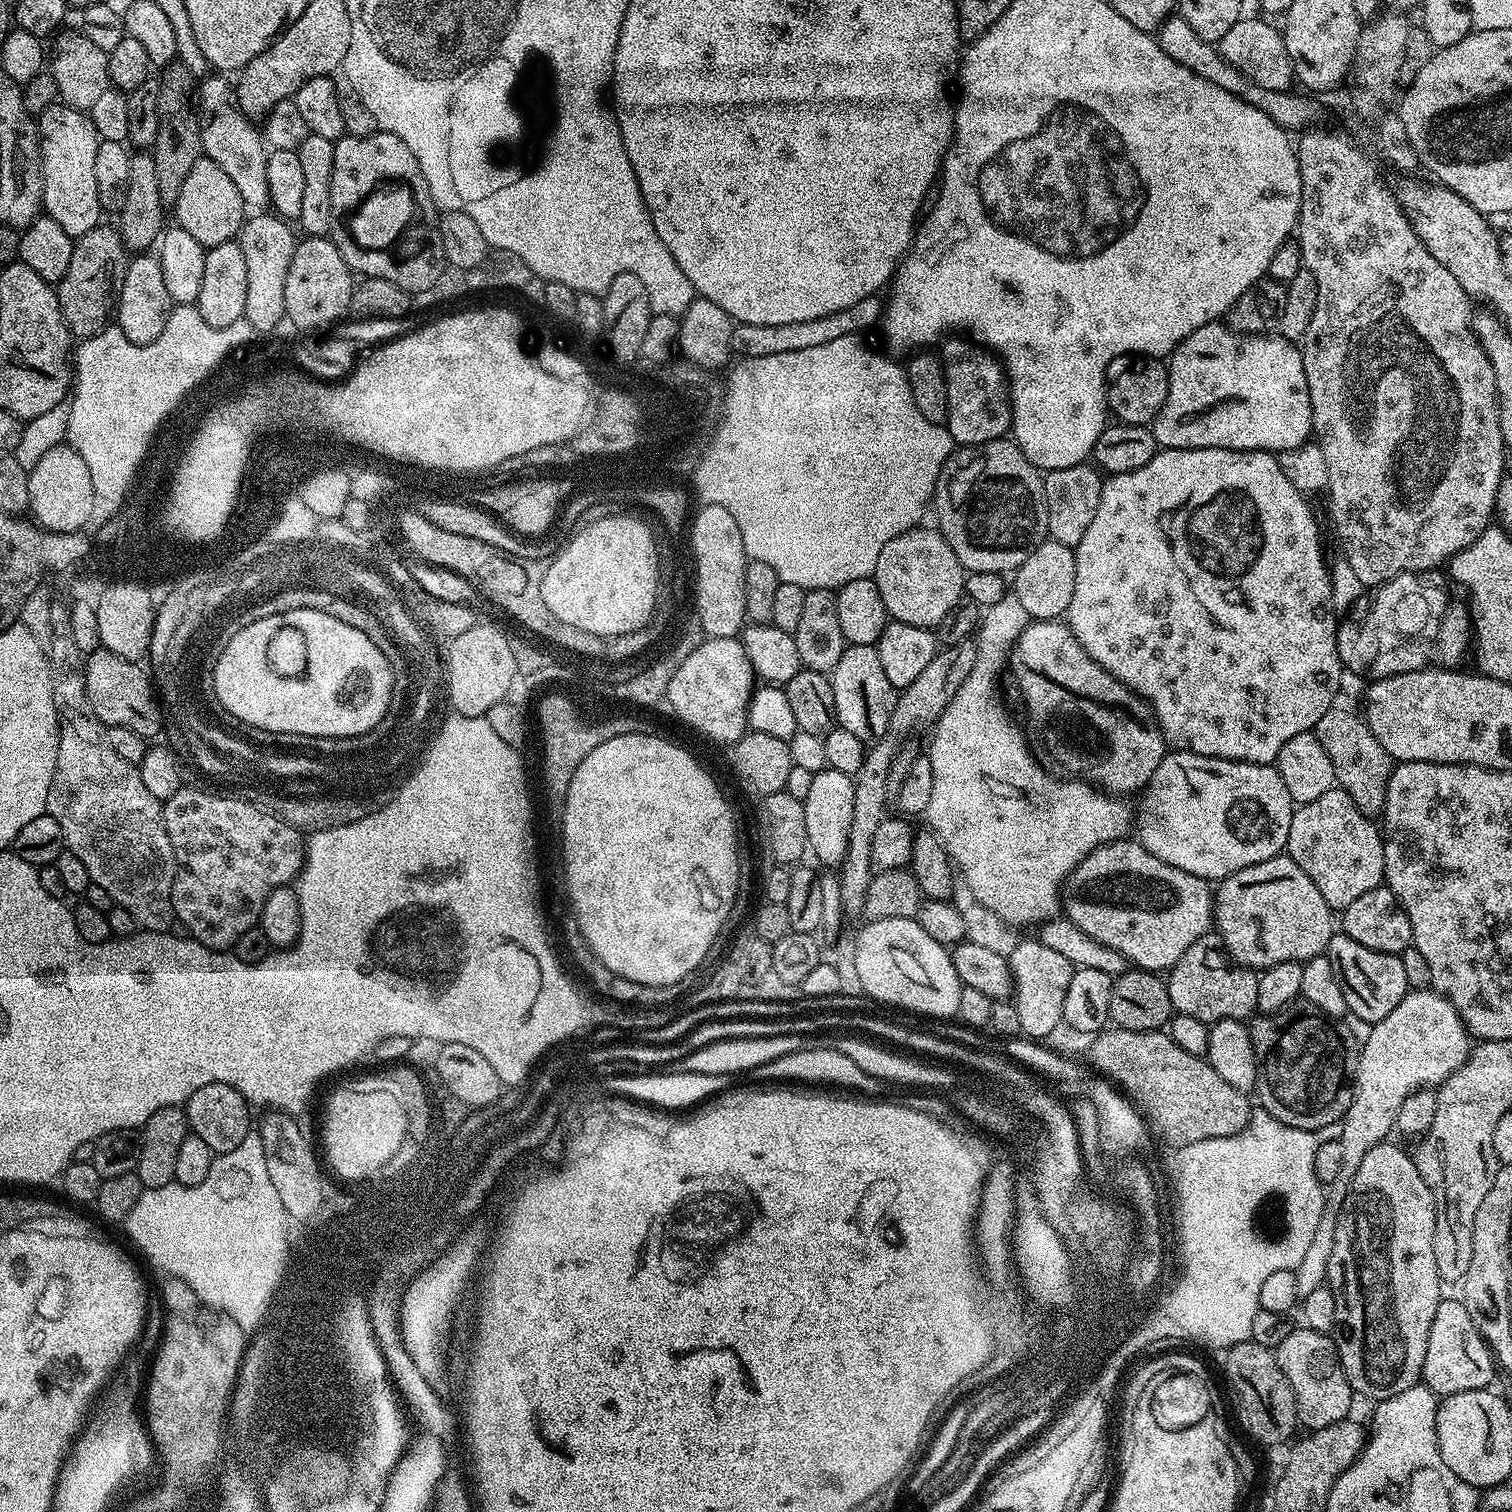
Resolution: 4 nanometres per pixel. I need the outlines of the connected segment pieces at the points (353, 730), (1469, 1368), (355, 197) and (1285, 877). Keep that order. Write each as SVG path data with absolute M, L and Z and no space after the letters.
M299 608L238 629L217 660L213 684L222 706L250 726L290 734L348 737L369 732L382 722L390 706L392 672L382 650L362 630L354 630L330 614Z
M1441 1299L1438 1310L1434 1310L1434 1322L1430 1322L1430 1338L1426 1342L1426 1362L1422 1373L1423 1387L1443 1398L1462 1394L1466 1390L1487 1389L1498 1365L1488 1347L1480 1328L1470 1318L1463 1299Z
M378 130L369 136L345 134L335 141L335 145L334 178L330 182L332 210L344 210L356 204L368 190L384 190L384 188L372 188L372 186L386 176L398 176L398 184L404 190L404 198L428 196L428 183L418 166L418 158L414 158L414 150L410 150L410 146L392 132Z
M1287 854L1274 858L1266 858L1266 862L1258 862L1254 866L1246 866L1234 874L1219 881L1214 892L1214 900L1218 911L1214 916L1215 931L1220 931L1222 947L1235 963L1246 968L1263 970L1270 966L1278 966L1282 962L1303 962L1315 956L1323 956L1328 951L1328 943L1334 934L1332 916L1334 910L1322 898L1318 886L1306 878L1306 874Z

